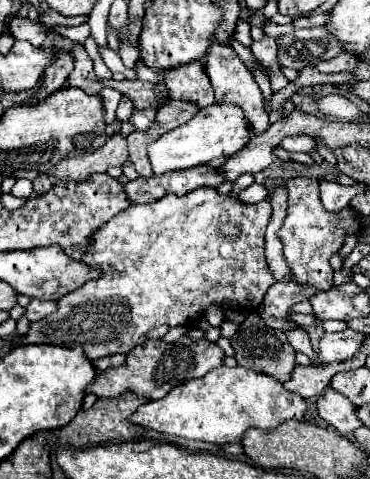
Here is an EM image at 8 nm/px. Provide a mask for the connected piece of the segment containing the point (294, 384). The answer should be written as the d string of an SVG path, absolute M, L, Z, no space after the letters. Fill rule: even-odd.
M330 364L328 370L326 366L310 366L308 368L308 376L306 376L306 368L302 366L296 366L296 370L292 372L292 378L288 382L284 382L284 386L294 392L294 394L300 394L302 398L316 398L318 394L322 394L322 390L328 386L332 374L336 374L338 370L348 370L352 366L348 364ZM332 370L332 372L330 372Z

